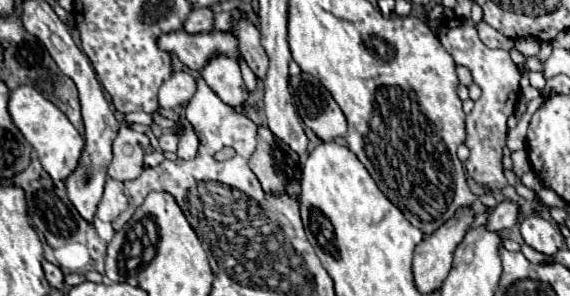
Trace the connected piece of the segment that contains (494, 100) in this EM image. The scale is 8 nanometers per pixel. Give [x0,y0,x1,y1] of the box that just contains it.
[437,18,521,188]

